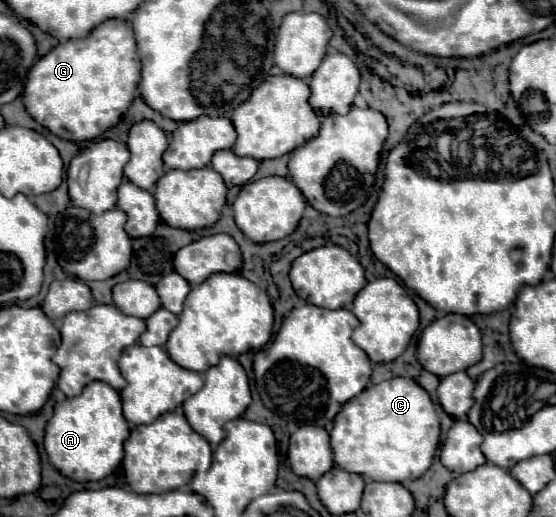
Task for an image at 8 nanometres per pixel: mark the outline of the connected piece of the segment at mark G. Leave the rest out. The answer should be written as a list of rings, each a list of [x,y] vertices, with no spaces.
[[[124,20],[98,24],[84,40],[68,40],[54,46],[28,72],[24,106],[28,114],[58,138],[86,142],[114,128],[134,100],[140,80],[134,30]]]

